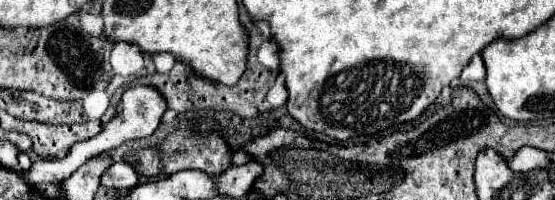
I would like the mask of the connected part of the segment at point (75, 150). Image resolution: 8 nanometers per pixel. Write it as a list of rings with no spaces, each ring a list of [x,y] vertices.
[[[132,86],[132,88],[128,88],[122,94],[122,100],[118,104],[116,116],[104,126],[104,130],[100,134],[96,134],[90,140],[84,140],[84,142],[74,144],[72,150],[68,152],[68,156],[62,158],[62,160],[44,160],[44,158],[38,158],[34,162],[34,166],[28,170],[26,182],[28,184],[40,184],[40,182],[52,182],[52,180],[56,180],[56,182],[66,180],[72,172],[76,172],[90,158],[94,158],[94,156],[98,156],[102,152],[114,150],[114,148],[118,148],[120,144],[124,144],[128,140],[150,136],[158,128],[164,110],[166,110],[166,102],[164,102],[162,96],[158,96],[158,92],[154,88],[150,88],[150,86]]]

